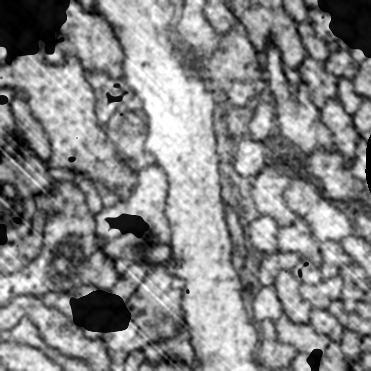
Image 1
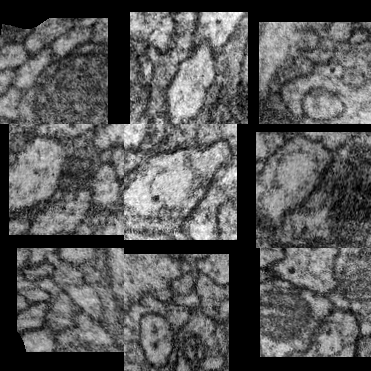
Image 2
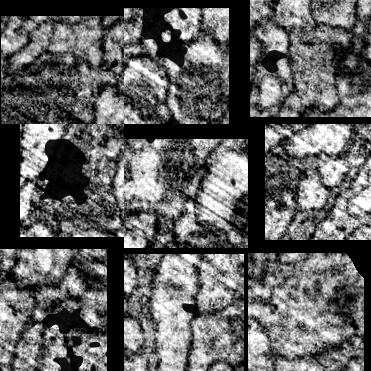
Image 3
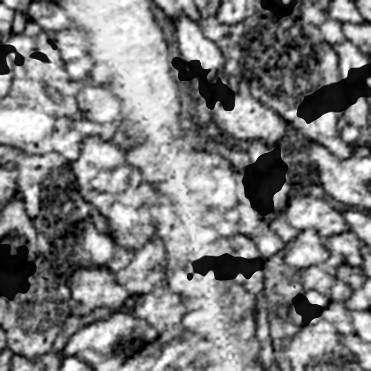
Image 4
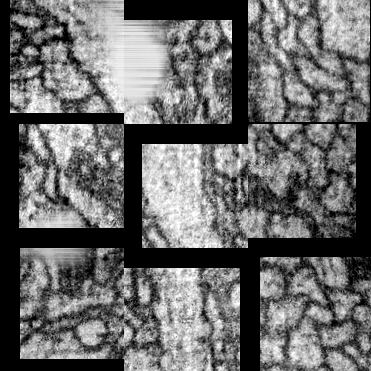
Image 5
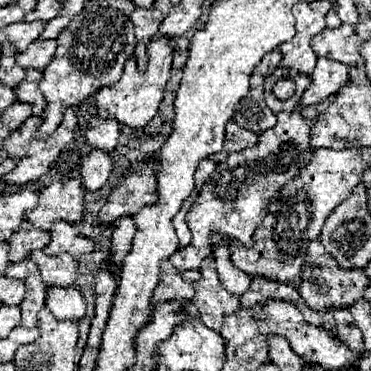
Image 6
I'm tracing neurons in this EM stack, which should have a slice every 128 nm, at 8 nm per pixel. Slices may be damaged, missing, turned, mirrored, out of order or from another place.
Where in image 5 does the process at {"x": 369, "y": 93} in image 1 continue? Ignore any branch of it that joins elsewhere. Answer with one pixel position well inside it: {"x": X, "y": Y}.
{"x": 356, "y": 115}

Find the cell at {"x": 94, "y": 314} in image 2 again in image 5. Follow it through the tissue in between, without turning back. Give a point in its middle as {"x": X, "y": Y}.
{"x": 271, "y": 348}

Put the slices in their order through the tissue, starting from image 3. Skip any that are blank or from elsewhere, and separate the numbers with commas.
3, 2, 4, 6, 5, 1

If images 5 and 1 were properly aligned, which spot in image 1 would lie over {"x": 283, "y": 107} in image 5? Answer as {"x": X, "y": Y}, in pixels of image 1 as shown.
{"x": 309, "y": 70}

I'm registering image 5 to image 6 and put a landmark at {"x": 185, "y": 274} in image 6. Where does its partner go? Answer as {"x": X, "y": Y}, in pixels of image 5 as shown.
{"x": 142, "y": 329}

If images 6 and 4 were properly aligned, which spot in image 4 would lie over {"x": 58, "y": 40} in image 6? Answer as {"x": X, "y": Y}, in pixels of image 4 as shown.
{"x": 314, "y": 34}

